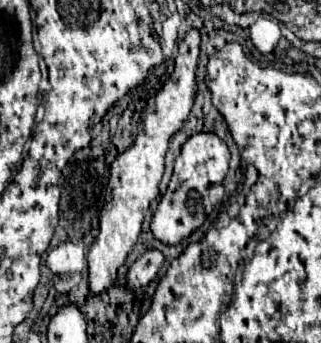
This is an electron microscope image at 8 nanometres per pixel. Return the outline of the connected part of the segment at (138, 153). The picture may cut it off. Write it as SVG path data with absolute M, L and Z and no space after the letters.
M191 28L185 34L185 38L179 42L175 70L163 84L163 90L157 90L153 96L147 98L133 146L127 148L123 154L119 154L111 162L111 176L109 176L109 184L107 184L109 212L101 212L99 234L95 236L95 240L89 248L89 254L87 254L89 288L93 294L107 290L113 284L113 280L117 278L119 266L125 262L127 254L131 252L131 248L135 246L135 242L139 238L143 216L149 210L149 204L159 194L157 186L163 178L163 160L165 160L165 152L169 148L169 140L185 122L185 118L193 106L193 96L197 92L197 86L195 86L197 60L199 60L199 32L195 28Z

